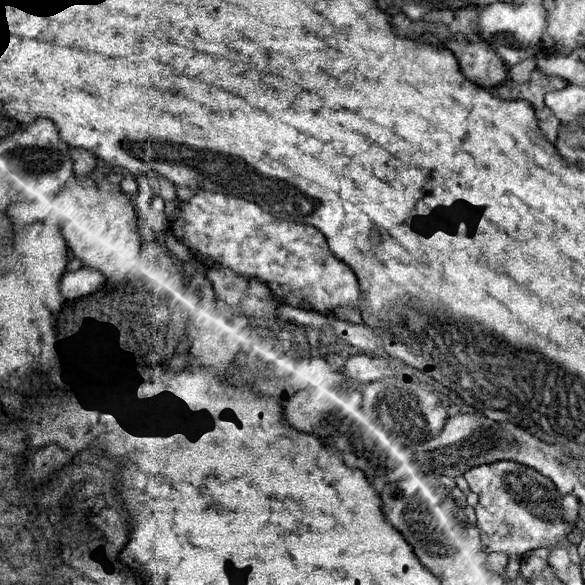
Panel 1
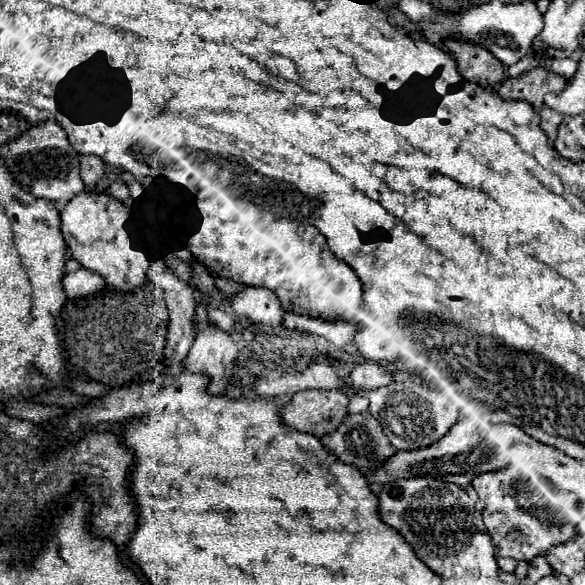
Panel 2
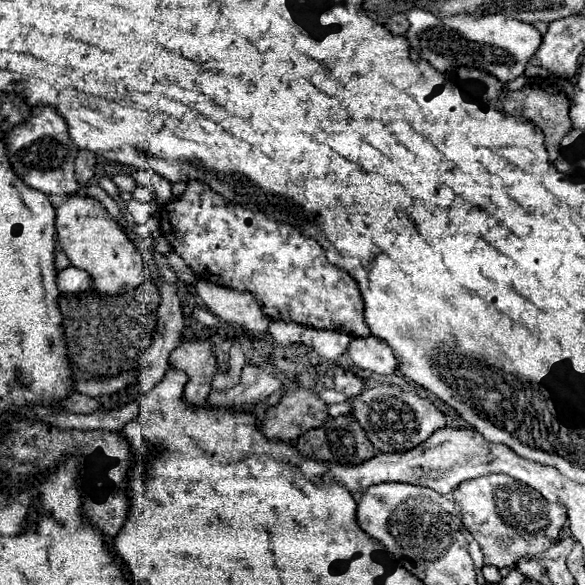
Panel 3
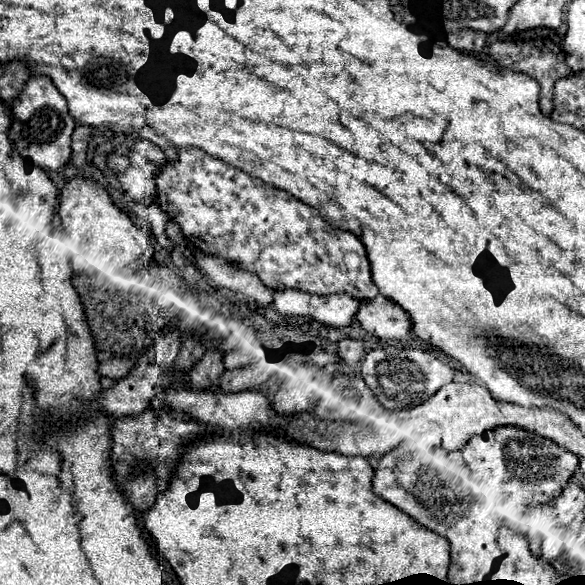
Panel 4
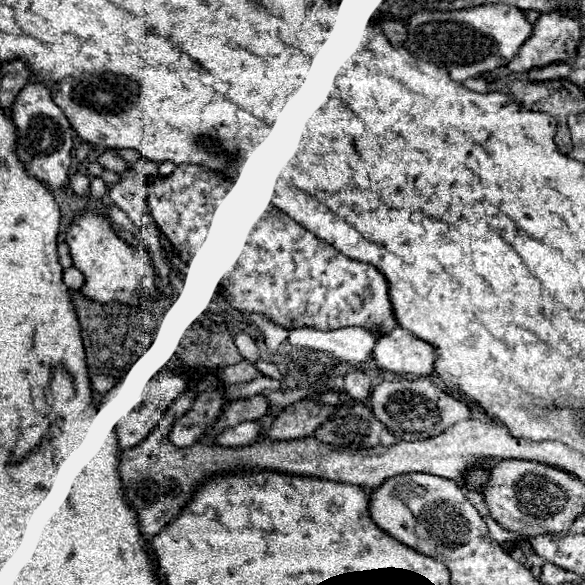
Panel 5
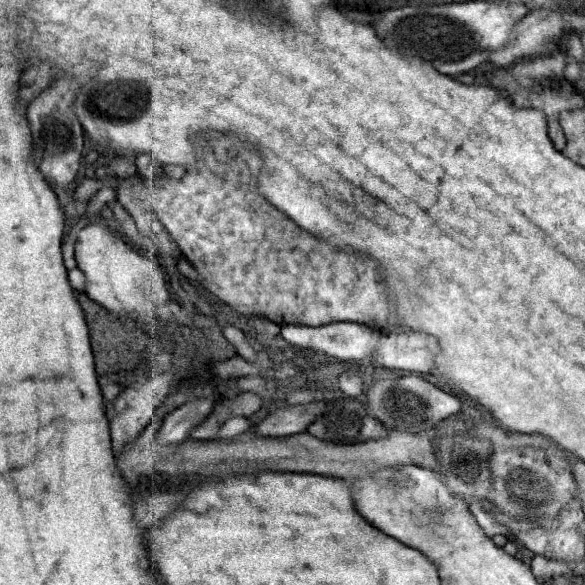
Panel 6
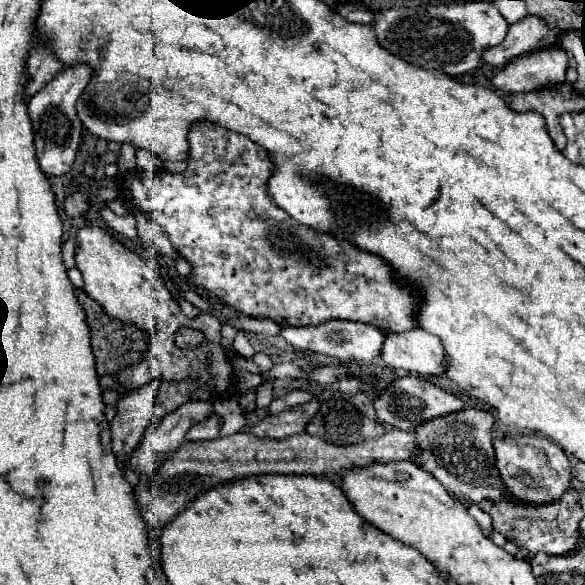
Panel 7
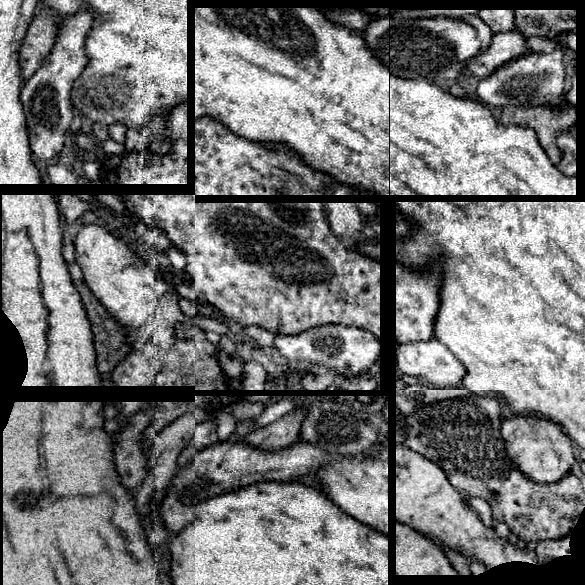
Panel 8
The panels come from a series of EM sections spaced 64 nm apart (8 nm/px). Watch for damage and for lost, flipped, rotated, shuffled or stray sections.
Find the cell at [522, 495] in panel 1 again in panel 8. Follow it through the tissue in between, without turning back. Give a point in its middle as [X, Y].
[540, 450]

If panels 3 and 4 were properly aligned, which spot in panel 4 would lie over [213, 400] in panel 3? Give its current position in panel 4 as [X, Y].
[229, 374]

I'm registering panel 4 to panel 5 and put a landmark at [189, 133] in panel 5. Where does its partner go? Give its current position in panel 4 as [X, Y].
[189, 111]

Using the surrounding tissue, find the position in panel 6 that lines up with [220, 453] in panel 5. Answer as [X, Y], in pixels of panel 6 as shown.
[211, 448]

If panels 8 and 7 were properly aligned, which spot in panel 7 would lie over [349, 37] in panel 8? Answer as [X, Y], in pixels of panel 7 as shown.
[351, 30]

